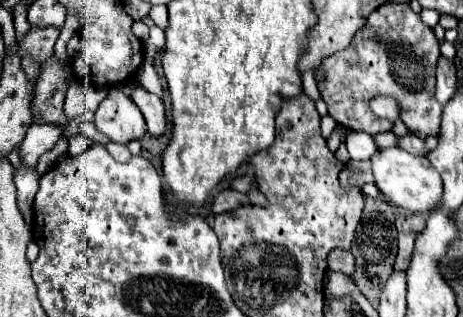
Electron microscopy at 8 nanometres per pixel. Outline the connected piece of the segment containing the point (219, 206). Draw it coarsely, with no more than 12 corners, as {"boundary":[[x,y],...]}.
{"boundary":[[234,189],[214,197],[212,211],[226,213],[246,205],[248,197]]}

